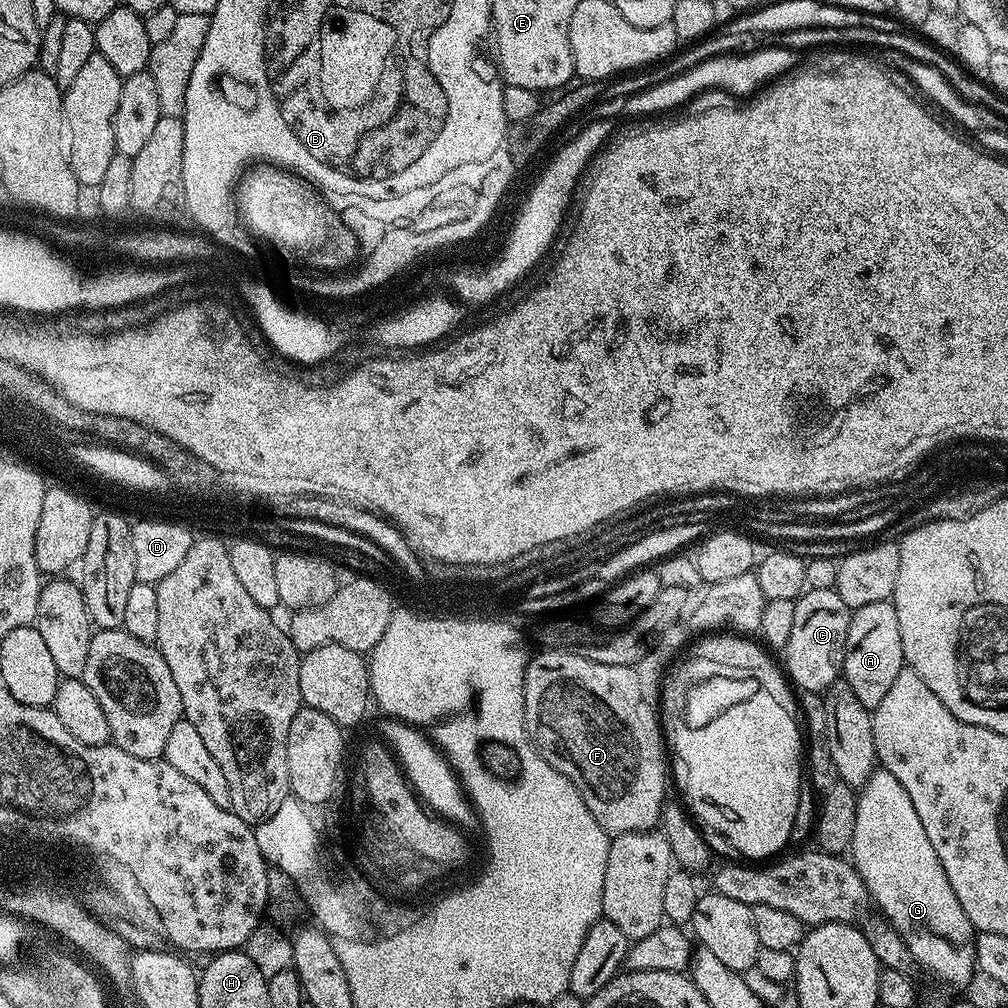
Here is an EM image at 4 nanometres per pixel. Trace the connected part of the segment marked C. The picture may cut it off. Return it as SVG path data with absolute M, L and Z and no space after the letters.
M808 588L795 601L794 627L790 642L782 649L786 676L797 689L804 692L827 693L836 680L841 679L846 654L846 634L850 630L853 609L835 590Z

